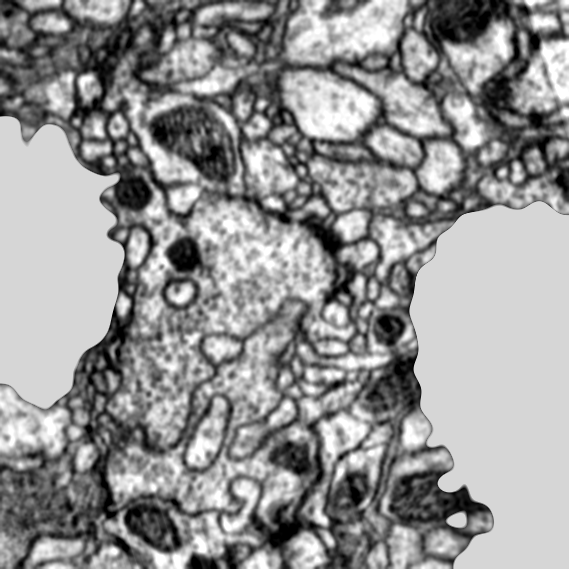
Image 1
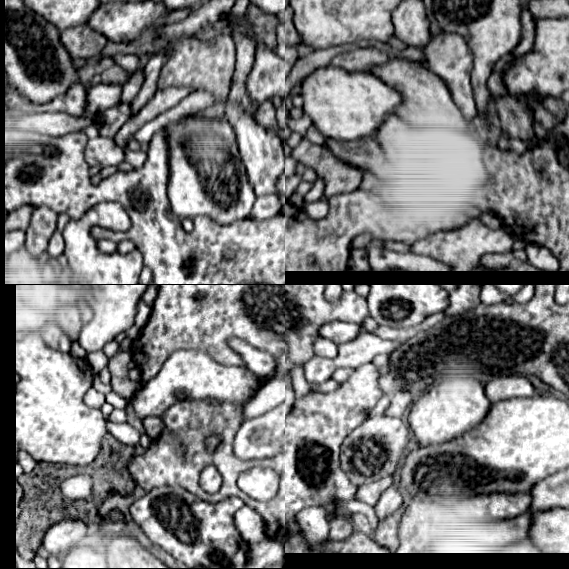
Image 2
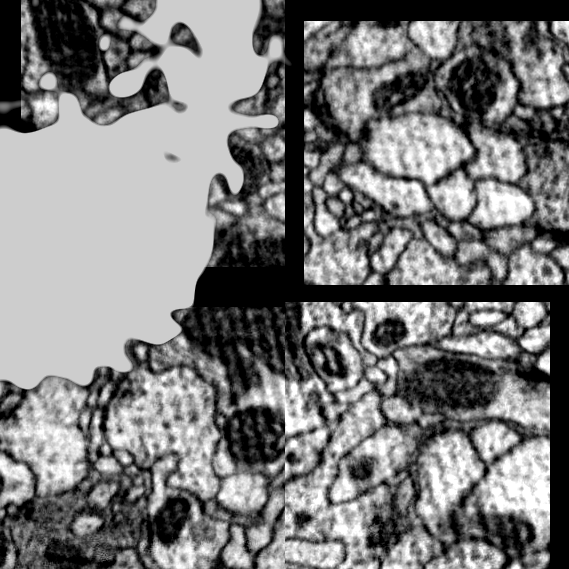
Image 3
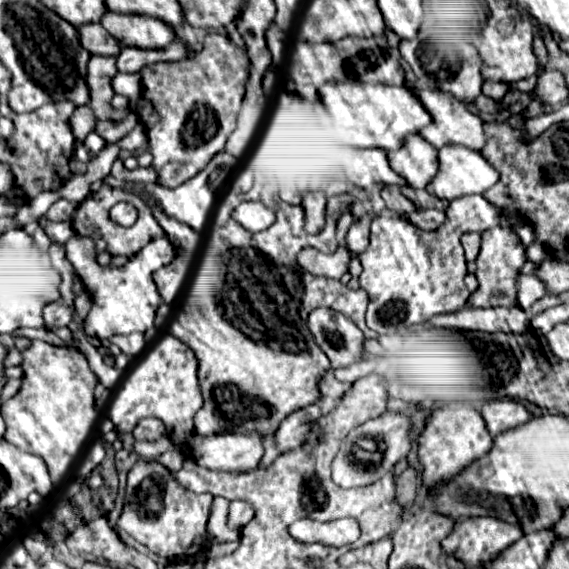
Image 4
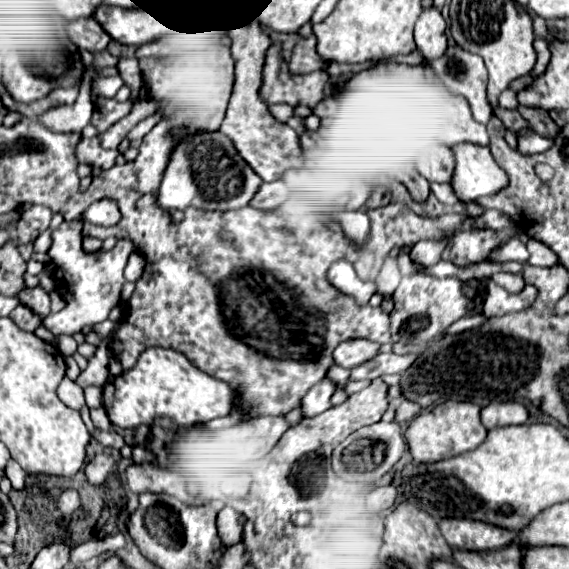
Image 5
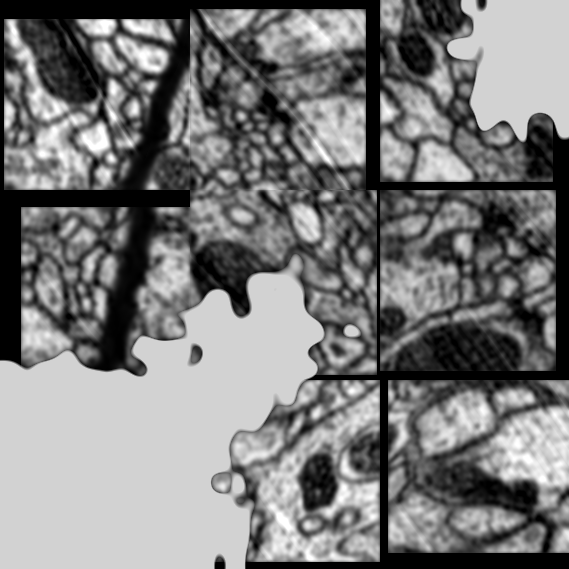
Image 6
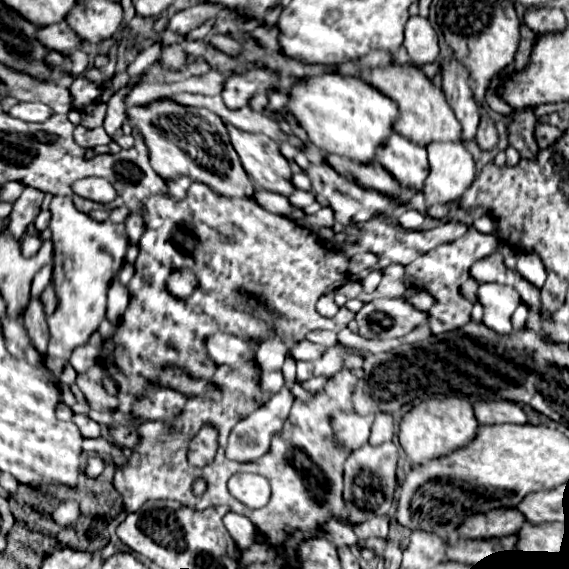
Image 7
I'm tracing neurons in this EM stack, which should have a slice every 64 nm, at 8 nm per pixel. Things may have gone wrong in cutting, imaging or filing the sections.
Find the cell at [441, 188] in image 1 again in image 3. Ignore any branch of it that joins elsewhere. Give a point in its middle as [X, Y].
[501, 204]

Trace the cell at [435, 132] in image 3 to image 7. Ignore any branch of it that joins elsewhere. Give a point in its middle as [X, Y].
[350, 118]

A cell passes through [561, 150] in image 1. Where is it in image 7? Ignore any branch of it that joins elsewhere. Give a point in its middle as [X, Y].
[545, 134]

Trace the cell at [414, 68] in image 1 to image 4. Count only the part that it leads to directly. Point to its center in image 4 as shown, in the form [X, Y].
[400, 5]

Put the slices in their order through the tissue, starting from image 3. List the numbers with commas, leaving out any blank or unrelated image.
3, 4, 6, 5, 2, 7, 1

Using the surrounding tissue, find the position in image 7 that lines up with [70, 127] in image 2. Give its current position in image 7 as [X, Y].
[56, 116]

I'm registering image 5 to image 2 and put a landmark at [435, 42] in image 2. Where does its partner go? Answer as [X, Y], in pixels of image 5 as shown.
[452, 62]

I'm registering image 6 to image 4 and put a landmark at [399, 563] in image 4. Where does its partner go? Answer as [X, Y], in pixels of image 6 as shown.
[394, 540]

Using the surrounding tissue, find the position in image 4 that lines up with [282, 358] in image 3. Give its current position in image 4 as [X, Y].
[266, 327]

